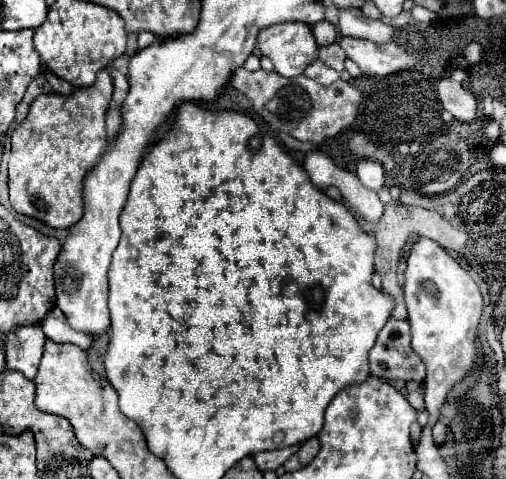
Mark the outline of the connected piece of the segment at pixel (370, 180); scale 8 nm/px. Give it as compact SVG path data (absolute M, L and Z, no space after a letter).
M359 160L357 162L357 176L359 180L371 188L373 192L379 192L381 188L385 188L385 176L383 176L383 166L371 160Z

